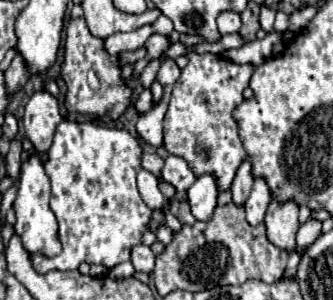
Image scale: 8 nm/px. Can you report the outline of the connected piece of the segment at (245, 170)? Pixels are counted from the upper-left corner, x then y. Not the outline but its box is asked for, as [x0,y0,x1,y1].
[232,160,252,206]

